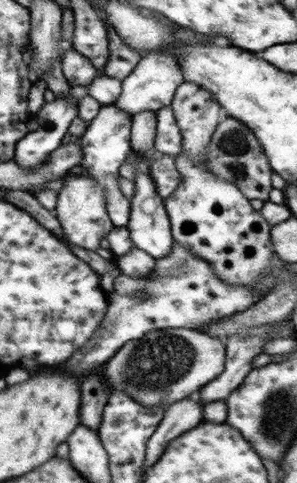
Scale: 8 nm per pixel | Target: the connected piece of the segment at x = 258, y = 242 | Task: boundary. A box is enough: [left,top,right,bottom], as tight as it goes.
[165,82,276,287]

